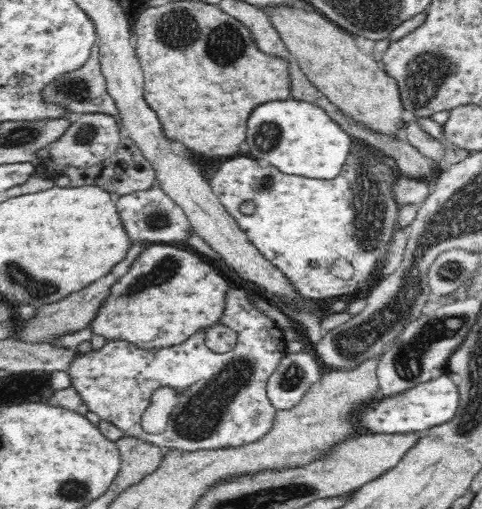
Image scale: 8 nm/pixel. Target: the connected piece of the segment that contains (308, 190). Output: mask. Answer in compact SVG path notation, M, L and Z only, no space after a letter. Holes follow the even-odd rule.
M352 140L344 168L334 180L283 174L272 165L244 154L232 156L222 162L208 182L230 216L246 233L248 240L260 250L260 254L268 262L272 262L272 265L292 283L298 295L314 302L356 292L360 288L360 282L366 282L374 274L378 262L382 262L398 226L400 206L392 192L398 175L393 173L390 167L384 166L382 159L374 154L375 149L358 146L356 141ZM244 200L252 200L256 204L260 218L248 218L238 211L238 206ZM338 258L348 260L353 266L354 273L350 279L338 278L330 271L330 264Z

